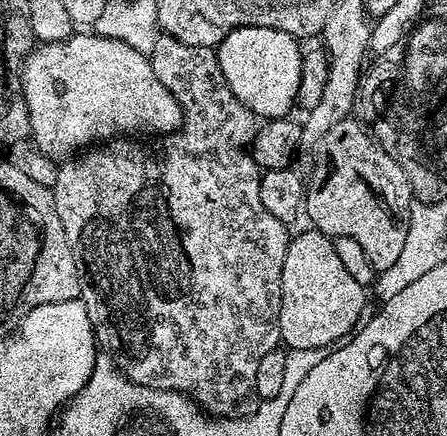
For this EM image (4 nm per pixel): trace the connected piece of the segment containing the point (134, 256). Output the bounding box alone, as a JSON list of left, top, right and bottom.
[52,34,290,420]

